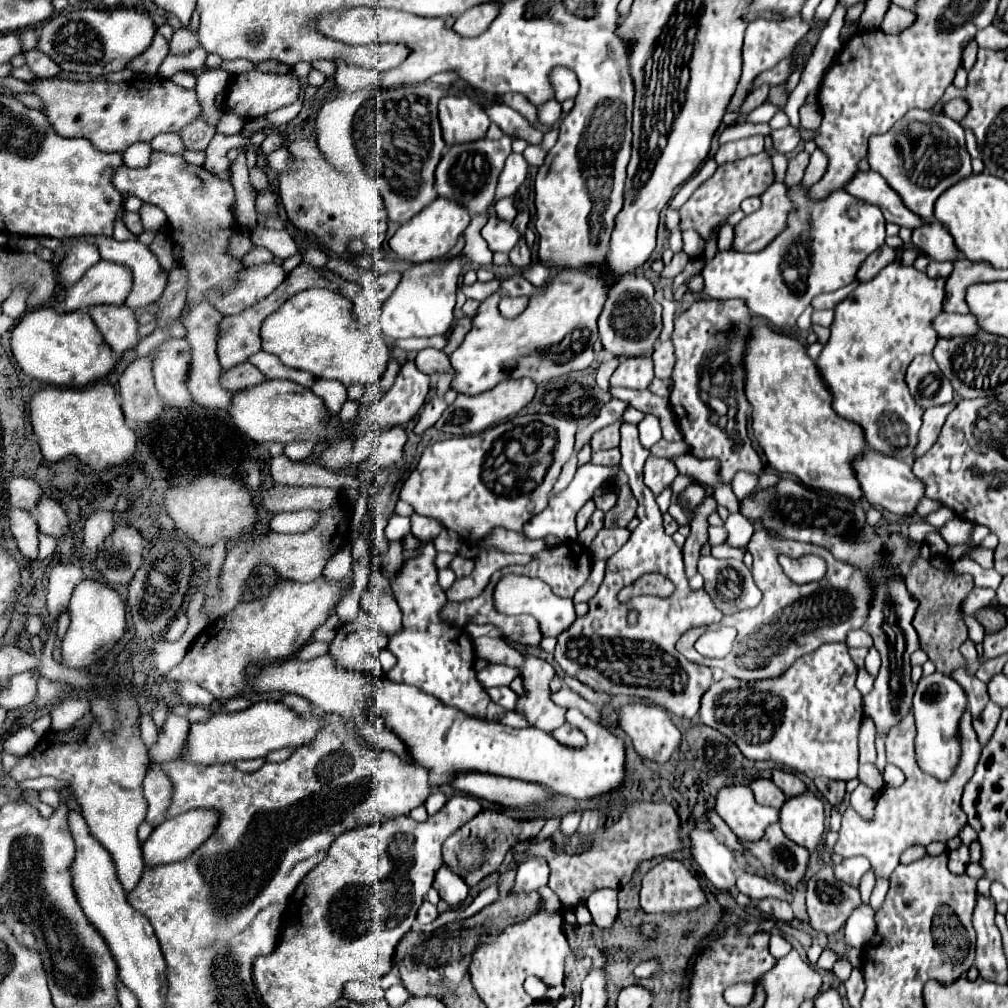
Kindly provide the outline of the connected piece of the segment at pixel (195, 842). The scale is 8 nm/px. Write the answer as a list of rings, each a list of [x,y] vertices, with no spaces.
[[[207,809],[187,811],[183,815],[177,815],[175,819],[167,819],[165,823],[161,823],[153,829],[153,833],[149,835],[147,841],[141,843],[145,869],[187,859],[187,855],[191,855],[207,839],[207,835],[211,835],[213,829],[215,829],[215,811],[207,811]]]

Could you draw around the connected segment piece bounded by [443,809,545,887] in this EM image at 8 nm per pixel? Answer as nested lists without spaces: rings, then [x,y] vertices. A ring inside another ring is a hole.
[[[485,809],[485,811],[481,811],[471,823],[463,825],[457,833],[453,833],[453,835],[443,843],[443,861],[445,861],[445,865],[447,865],[451,871],[455,871],[457,875],[461,875],[469,887],[473,887],[473,885],[475,885],[477,881],[481,881],[487,873],[499,871],[499,867],[503,865],[501,859],[503,859],[519,841],[529,839],[529,837],[535,837],[535,835],[541,831],[543,825],[545,825],[543,819],[517,821],[517,819],[511,819],[511,817],[507,817],[505,813],[501,813],[499,809]],[[469,837],[481,839],[481,841],[477,841],[477,843],[481,845],[481,851],[477,849],[477,853],[471,855],[471,857],[473,857],[471,863],[463,863],[463,865],[461,865],[461,861],[457,859],[457,851],[459,851],[459,847],[461,847],[463,843],[467,843]]]

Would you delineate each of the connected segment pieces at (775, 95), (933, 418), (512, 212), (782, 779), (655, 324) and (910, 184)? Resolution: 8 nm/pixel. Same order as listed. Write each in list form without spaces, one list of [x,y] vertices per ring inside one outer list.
[[[783,81],[783,83],[775,85],[775,87],[771,87],[771,91],[769,91],[769,101],[771,101],[773,105],[777,105],[779,109],[785,109],[785,105],[787,105],[787,99],[789,99],[787,81]]]
[[[957,397],[951,401],[951,403],[945,403],[945,405],[937,405],[937,407],[931,407],[925,411],[923,415],[923,425],[921,425],[921,431],[919,431],[919,447],[915,449],[915,457],[927,453],[933,445],[933,441],[937,439],[947,415],[955,409],[957,405]]]
[[[515,195],[499,199],[499,203],[495,205],[495,209],[497,209],[499,215],[503,215],[507,221],[513,221],[515,215],[517,215],[517,209],[515,209]]]
[[[775,769],[773,771],[773,781],[775,785],[781,787],[781,791],[787,795],[787,797],[797,797],[801,793],[805,793],[805,783],[791,771],[783,771],[783,769]]]
[[[625,275],[607,293],[607,303],[599,315],[599,339],[613,355],[641,355],[653,349],[661,333],[661,305],[653,297],[653,285],[643,275]]]
[[[909,113],[883,135],[873,135],[869,143],[869,165],[885,177],[885,181],[901,195],[903,203],[923,219],[933,219],[933,205],[937,197],[957,181],[969,177],[971,157],[965,149],[965,131],[945,115],[921,113],[909,121]]]

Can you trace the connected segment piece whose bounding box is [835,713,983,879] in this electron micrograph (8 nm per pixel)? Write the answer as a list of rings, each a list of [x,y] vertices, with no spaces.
[[[911,713],[905,715],[897,725],[893,725],[885,741],[887,761],[897,765],[905,773],[905,783],[901,787],[881,789],[871,819],[863,819],[853,807],[847,807],[843,813],[843,825],[839,829],[839,841],[835,843],[835,853],[841,857],[863,855],[869,859],[877,879],[889,879],[893,869],[899,865],[899,857],[905,849],[915,845],[929,845],[933,841],[953,839],[961,831],[963,823],[967,823],[967,817],[963,815],[961,809],[961,793],[967,781],[975,773],[975,765],[983,749],[977,739],[977,733],[973,731],[969,713],[963,715],[963,723],[959,731],[963,735],[963,755],[959,767],[947,783],[939,783],[935,777],[925,775],[915,763],[915,749],[913,749],[915,723]]]

